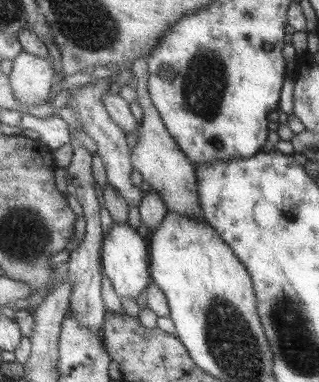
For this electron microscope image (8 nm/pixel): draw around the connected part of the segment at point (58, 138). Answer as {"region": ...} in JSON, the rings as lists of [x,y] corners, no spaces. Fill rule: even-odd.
{"region":[[[22,114],[20,129],[30,129],[38,134],[39,142],[54,151],[69,142],[69,126],[58,116],[38,119],[33,114]]]}

